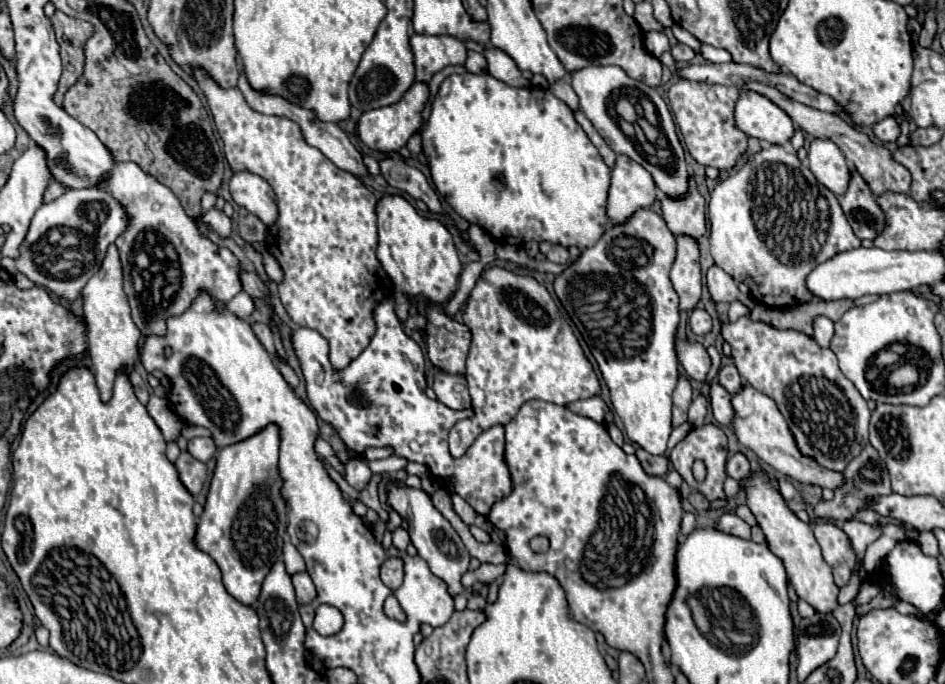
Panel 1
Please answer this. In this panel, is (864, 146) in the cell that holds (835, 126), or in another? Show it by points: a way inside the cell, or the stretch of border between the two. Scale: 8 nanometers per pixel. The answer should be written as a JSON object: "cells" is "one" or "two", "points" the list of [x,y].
{"cells":"one","points":[[863,141]]}

